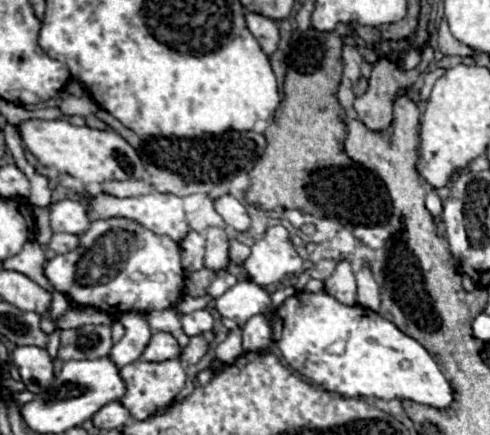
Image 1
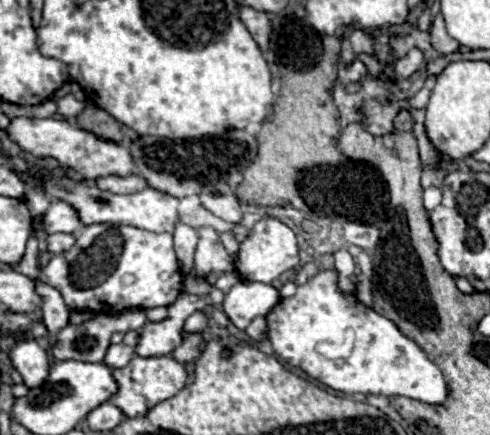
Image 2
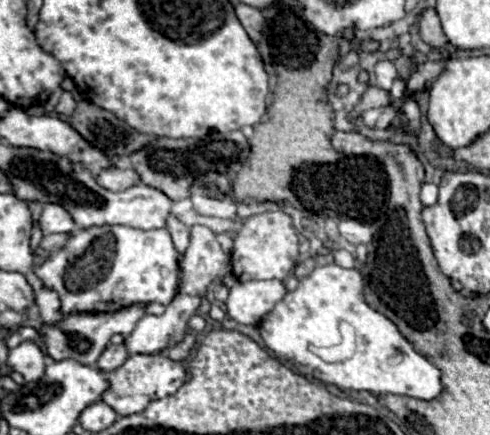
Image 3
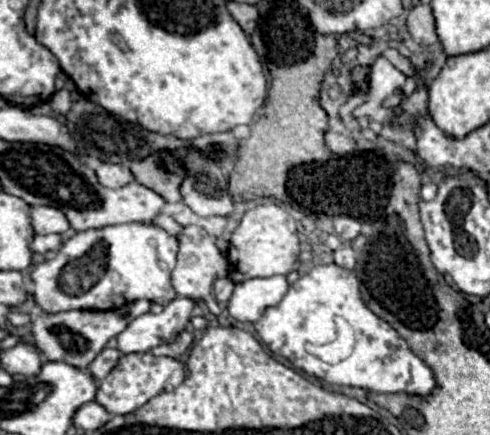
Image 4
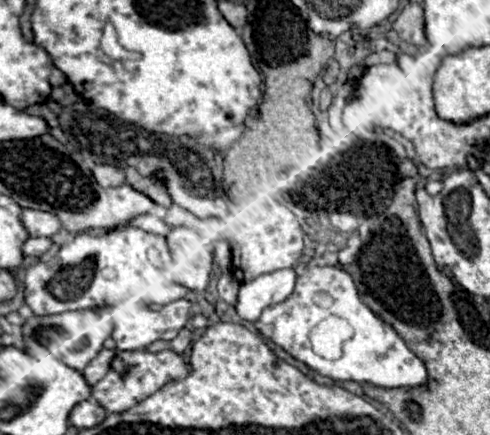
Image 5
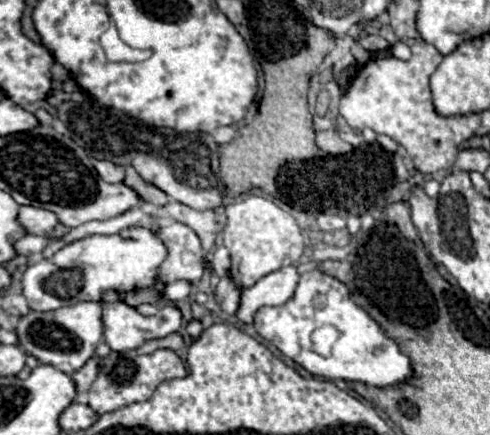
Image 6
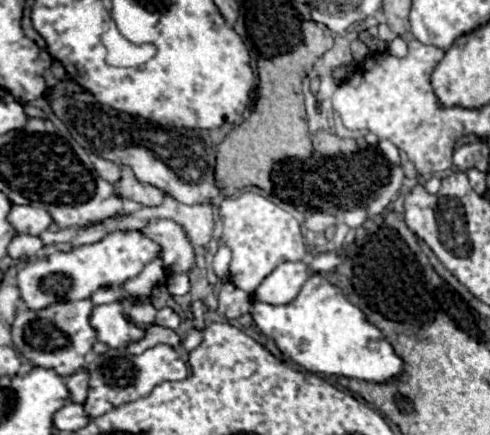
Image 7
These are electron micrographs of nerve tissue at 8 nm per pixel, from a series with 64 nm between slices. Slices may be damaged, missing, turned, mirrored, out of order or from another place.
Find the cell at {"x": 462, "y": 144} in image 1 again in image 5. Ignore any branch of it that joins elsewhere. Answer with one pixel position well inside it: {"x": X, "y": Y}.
{"x": 470, "y": 85}

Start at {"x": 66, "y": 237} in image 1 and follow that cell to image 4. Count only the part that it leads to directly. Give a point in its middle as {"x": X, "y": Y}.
{"x": 41, "y": 244}

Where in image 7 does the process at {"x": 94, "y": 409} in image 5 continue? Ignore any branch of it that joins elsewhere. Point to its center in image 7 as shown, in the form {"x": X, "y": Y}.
{"x": 72, "y": 417}

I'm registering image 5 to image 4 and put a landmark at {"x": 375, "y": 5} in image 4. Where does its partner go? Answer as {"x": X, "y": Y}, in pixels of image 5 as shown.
{"x": 372, "y": 7}

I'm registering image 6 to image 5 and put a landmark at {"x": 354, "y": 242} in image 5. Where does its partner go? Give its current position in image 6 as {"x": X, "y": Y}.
{"x": 351, "y": 244}

